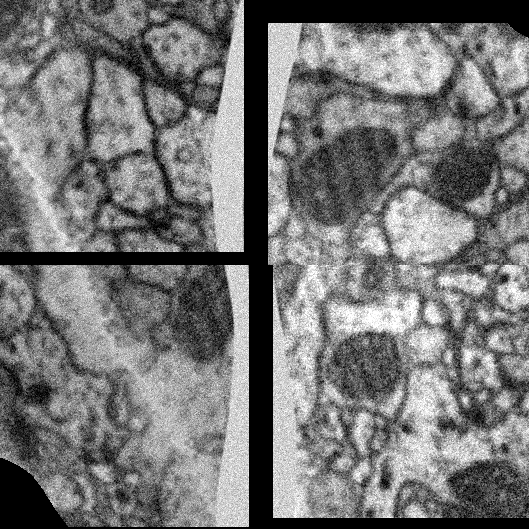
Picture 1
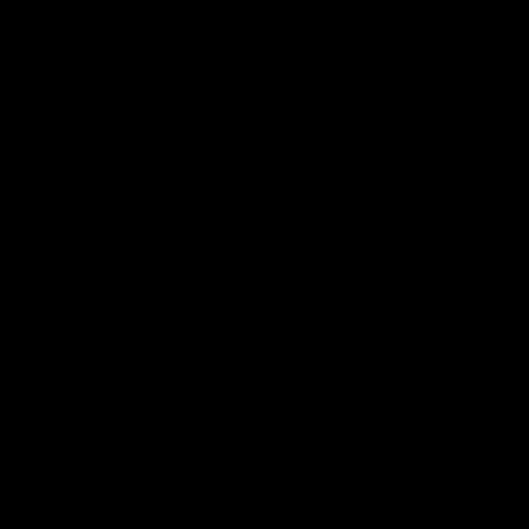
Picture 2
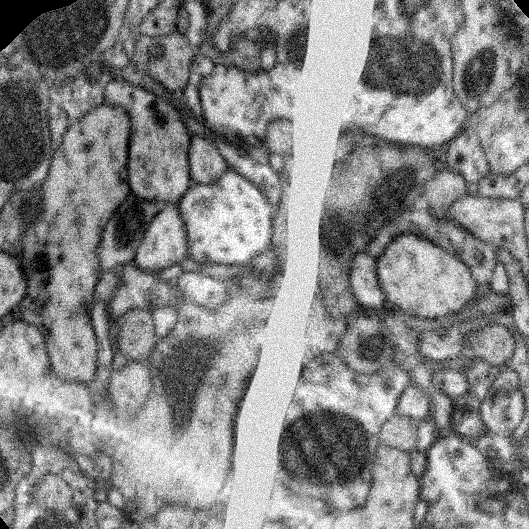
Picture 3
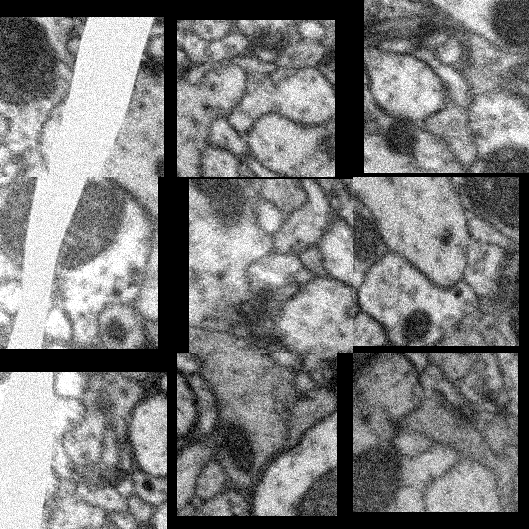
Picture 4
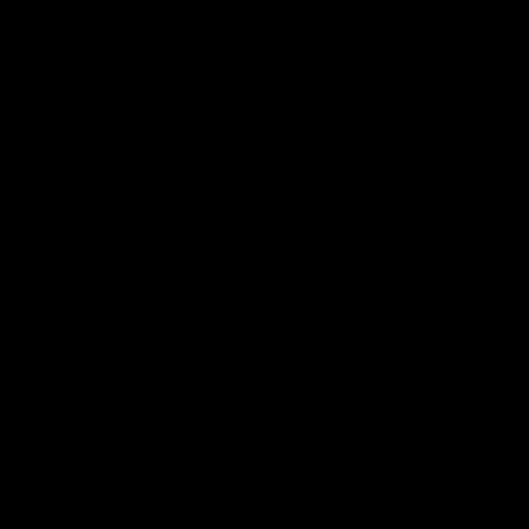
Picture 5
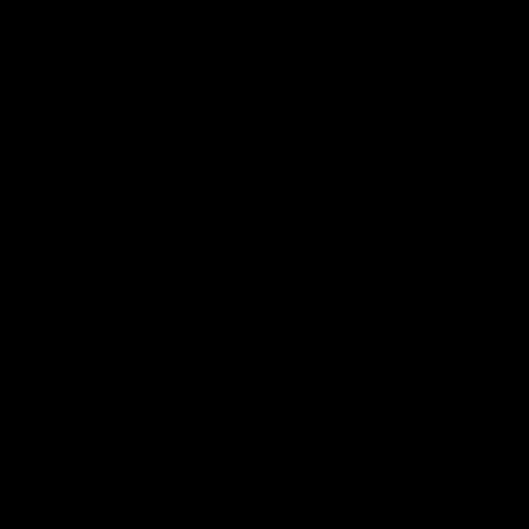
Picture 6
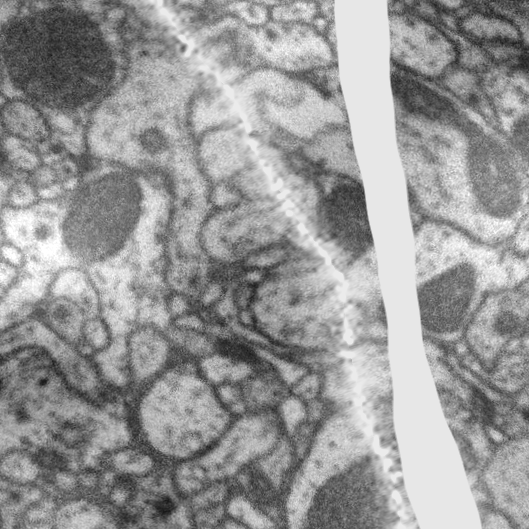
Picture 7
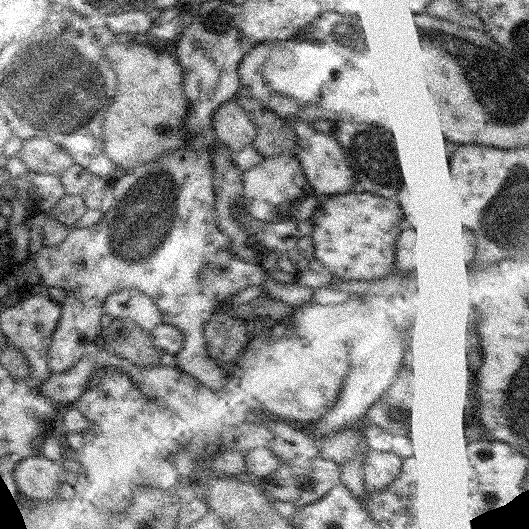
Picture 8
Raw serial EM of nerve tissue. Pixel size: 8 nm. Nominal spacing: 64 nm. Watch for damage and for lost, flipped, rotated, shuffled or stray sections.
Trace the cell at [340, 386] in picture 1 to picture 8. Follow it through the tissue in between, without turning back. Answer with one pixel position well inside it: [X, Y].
[160, 232]

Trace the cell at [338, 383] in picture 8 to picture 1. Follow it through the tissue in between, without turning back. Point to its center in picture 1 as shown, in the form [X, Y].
[426, 230]

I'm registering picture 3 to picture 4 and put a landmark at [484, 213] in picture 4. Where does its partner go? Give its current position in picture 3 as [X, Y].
[43, 128]

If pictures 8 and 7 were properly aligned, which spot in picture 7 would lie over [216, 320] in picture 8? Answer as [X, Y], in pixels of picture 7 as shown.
[145, 335]

